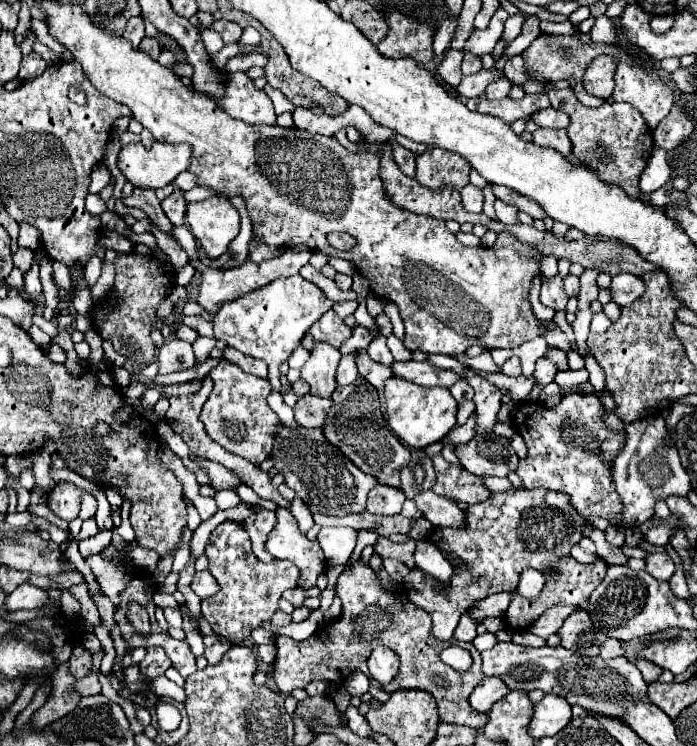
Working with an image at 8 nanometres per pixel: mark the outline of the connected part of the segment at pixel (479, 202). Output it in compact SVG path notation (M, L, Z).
M466 185L464 191L462 191L462 205L470 213L480 213L482 211L482 205L484 205L482 189L478 189L474 185Z

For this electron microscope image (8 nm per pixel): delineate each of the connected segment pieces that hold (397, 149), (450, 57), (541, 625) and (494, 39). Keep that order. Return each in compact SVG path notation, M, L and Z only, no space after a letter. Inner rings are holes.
M392 141L392 151L394 151L394 161L400 167L400 171L406 177L412 177L416 173L416 163L414 163L414 153L400 147L396 141Z
M450 49L450 51L446 53L446 57L442 59L440 67L438 67L440 77L442 77L450 87L454 87L454 89L460 85L460 81L462 81L462 77L464 77L462 71L460 71L460 59L462 59L462 53Z
M552 607L552 611L546 611L544 615L540 615L540 619L538 619L528 631L534 633L534 635L540 635L540 637L544 637L544 639L548 639L548 635L556 633L556 631L562 627L564 619L566 619L574 609L576 609L576 607Z
M498 9L494 13L494 17L490 19L490 25L484 29L484 31L474 31L470 35L470 39L466 41L464 45L464 51L470 51L478 57L482 57L484 53L492 53L492 47L498 43L498 35L502 33L502 27L504 27L504 21L508 19L508 13L506 9Z

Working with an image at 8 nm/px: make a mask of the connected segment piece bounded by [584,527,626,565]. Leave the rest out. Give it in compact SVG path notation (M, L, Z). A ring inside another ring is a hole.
M586 527L586 529L584 529L584 535L594 539L594 545L596 545L596 549L598 549L596 555L598 555L600 559L604 559L608 565L614 565L614 563L620 563L620 565L622 565L622 563L626 563L626 555L622 555L622 551L620 551L618 547L610 545L600 529Z

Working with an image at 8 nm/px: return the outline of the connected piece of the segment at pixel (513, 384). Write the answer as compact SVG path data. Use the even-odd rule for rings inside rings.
M472 369L476 375L488 379L490 383L494 383L496 387L500 387L504 393L508 393L512 397L512 401L526 401L528 393L532 391L532 387L536 385L536 379L524 379L524 377L518 377L518 379L510 379L506 377L504 373L484 373L477 369Z

